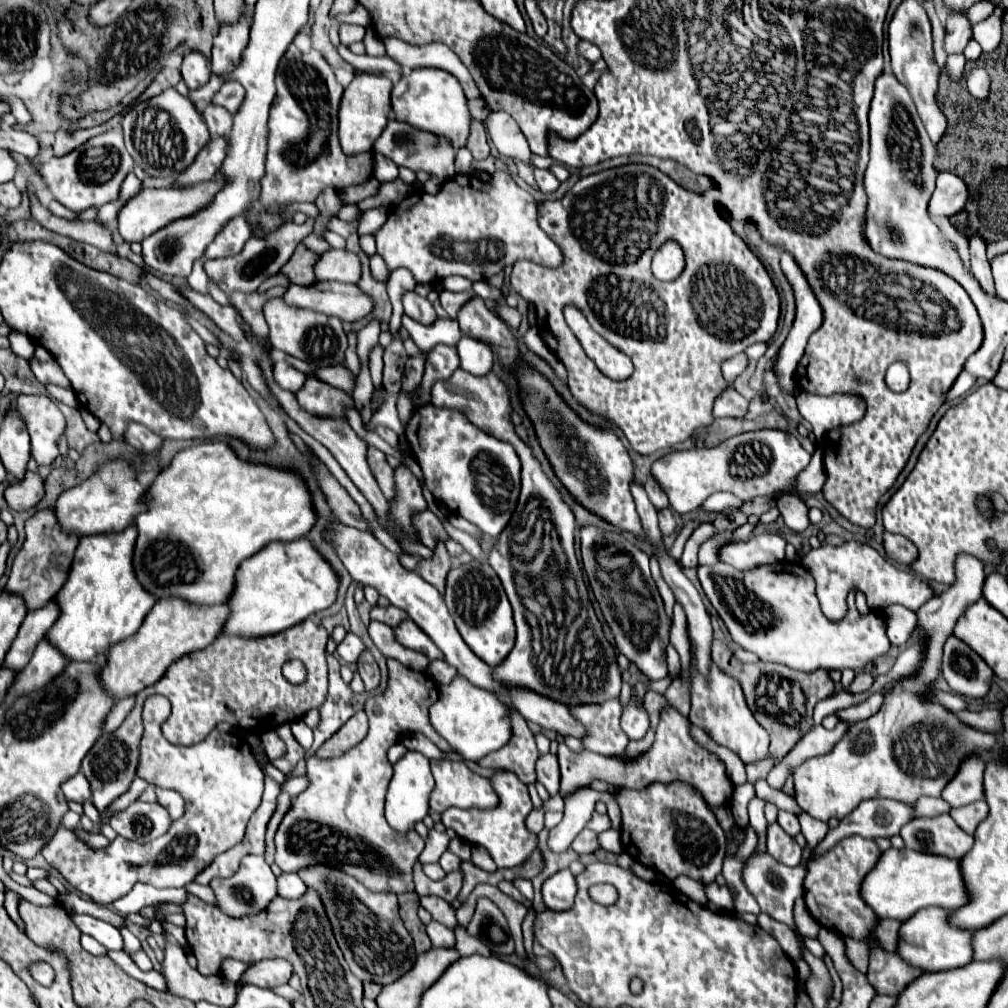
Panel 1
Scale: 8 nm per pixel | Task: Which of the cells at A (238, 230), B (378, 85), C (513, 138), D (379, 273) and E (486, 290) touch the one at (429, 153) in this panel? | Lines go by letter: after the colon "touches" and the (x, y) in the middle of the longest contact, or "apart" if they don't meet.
A: apart
B: touches (380, 133)
C: apart
D: apart
E: apart

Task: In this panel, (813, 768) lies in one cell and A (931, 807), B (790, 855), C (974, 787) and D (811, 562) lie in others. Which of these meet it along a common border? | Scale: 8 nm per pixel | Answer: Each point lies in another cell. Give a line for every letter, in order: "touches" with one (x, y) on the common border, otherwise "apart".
A: touches (926, 795)
B: apart
C: touches (959, 770)
D: touches (926, 602)

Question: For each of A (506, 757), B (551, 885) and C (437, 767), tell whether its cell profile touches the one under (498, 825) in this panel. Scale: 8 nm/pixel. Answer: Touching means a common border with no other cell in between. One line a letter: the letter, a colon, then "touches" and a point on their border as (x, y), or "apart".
A: touches (516, 775)
B: apart
C: touches (475, 806)

